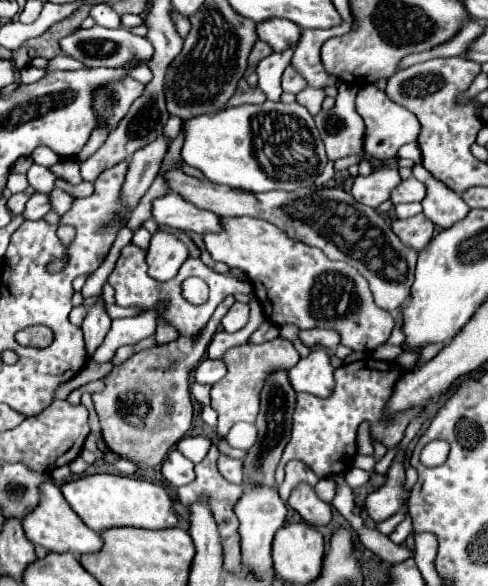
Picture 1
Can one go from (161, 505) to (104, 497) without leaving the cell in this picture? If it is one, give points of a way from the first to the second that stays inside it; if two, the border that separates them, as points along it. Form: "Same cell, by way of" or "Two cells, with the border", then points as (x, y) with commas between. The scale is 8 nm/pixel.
Same cell, by way of (132, 499)

